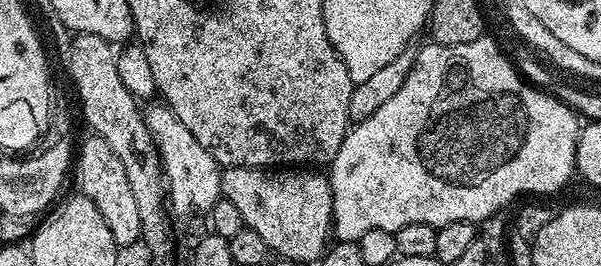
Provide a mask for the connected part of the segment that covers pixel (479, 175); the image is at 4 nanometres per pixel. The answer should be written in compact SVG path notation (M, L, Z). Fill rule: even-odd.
M483 36L472 40L472 44L456 44L455 46L435 46L426 44L426 47L415 53L414 63L399 90L372 116L355 121L349 127L336 152L333 162L328 167L328 177L332 188L332 208L334 209L334 221L332 234L339 242L357 242L364 232L372 232L372 228L384 228L385 230L399 230L404 224L428 224L432 227L452 224L452 220L468 220L475 224L482 224L485 218L493 216L497 210L502 210L517 194L550 194L558 190L570 177L575 177L576 144L578 143L578 131L580 129L579 115L562 102L554 94L545 89L535 88L531 83L526 83L520 75L514 71L514 66L502 55L502 50L490 39Z

